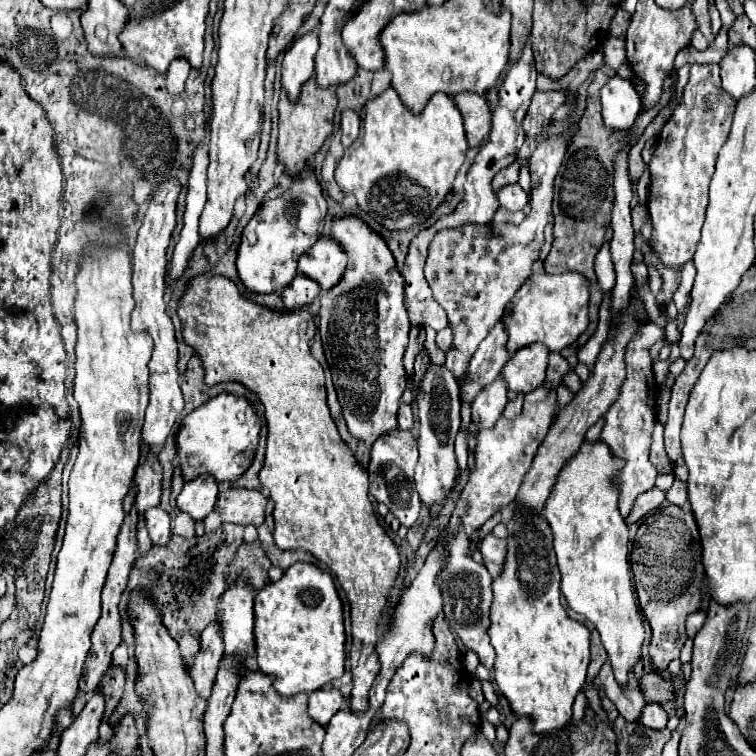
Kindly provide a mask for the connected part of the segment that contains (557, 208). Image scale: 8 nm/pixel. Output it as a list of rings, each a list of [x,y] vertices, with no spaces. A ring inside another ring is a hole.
[[[602,66],[596,70],[592,84],[588,86],[586,110],[580,118],[580,132],[574,136],[568,152],[564,156],[564,164],[556,176],[554,184],[554,242],[548,258],[544,260],[544,270],[548,274],[562,274],[566,270],[580,272],[590,282],[590,326],[576,342],[580,350],[590,336],[596,332],[598,326],[598,308],[604,298],[604,292],[598,288],[596,274],[594,274],[594,258],[604,244],[604,232],[610,226],[610,212],[612,212],[612,156],[624,146],[626,132],[610,130],[604,126],[600,116],[600,88],[614,76],[610,66]]]

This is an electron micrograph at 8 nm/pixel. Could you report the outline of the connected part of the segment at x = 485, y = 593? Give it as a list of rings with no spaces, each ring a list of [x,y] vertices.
[[[464,532],[448,540],[450,558],[448,558],[444,572],[440,572],[440,586],[444,588],[444,614],[446,614],[446,622],[452,628],[452,632],[456,632],[462,644],[468,650],[474,650],[480,658],[480,664],[490,670],[494,662],[494,648],[490,646],[490,638],[488,638],[492,578],[482,564],[476,564],[470,556],[466,556],[468,544],[470,540],[464,536]]]

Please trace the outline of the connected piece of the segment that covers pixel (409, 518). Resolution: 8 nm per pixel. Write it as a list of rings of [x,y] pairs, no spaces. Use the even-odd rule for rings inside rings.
[[[396,430],[376,440],[376,444],[372,446],[372,458],[368,464],[370,494],[378,502],[384,502],[390,508],[390,512],[400,520],[400,524],[406,528],[416,524],[418,512],[420,512],[420,498],[412,484],[416,460],[418,460],[418,438],[410,430]]]

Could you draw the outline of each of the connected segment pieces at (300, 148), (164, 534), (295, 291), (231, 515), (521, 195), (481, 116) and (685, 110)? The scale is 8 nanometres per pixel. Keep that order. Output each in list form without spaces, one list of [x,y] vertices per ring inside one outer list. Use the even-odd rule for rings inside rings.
[[[310,78],[298,96],[296,102],[290,102],[282,90],[278,110],[280,110],[280,136],[278,136],[278,162],[284,166],[284,172],[296,176],[306,160],[310,160],[334,128],[334,110],[338,106],[336,92],[332,88],[320,88],[314,78]]]
[[[150,508],[146,512],[146,526],[150,532],[150,540],[152,544],[168,544],[172,532],[170,532],[170,516],[160,508]]]
[[[296,274],[296,278],[284,288],[282,292],[282,300],[286,304],[286,308],[296,308],[296,306],[306,306],[312,304],[312,300],[320,294],[320,286],[304,276],[304,274]]]
[[[228,488],[218,494],[218,508],[222,522],[230,524],[254,524],[260,526],[266,516],[268,498],[260,490]]]
[[[508,184],[498,190],[498,200],[502,208],[510,212],[518,212],[528,204],[528,194],[520,188],[520,184],[512,184],[512,186]]]
[[[460,92],[454,98],[458,110],[462,112],[464,118],[464,128],[466,128],[466,138],[470,148],[478,148],[488,140],[490,128],[492,128],[492,112],[484,96]]]
[[[692,64],[682,104],[664,124],[656,140],[656,152],[648,164],[652,176],[648,198],[648,214],[652,218],[650,246],[668,266],[682,266],[694,256],[708,206],[708,184],[716,166],[716,156],[728,140],[734,108],[736,104],[722,92],[720,66]]]

